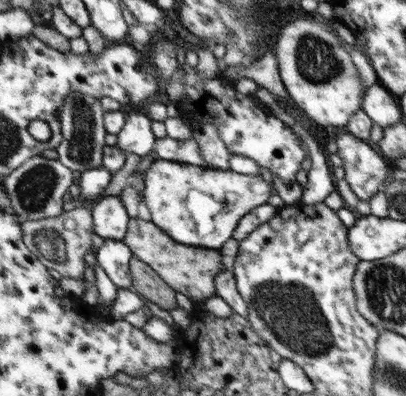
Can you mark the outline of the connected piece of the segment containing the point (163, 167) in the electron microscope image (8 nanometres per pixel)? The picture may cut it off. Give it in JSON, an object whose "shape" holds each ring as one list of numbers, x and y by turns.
{"shape":[[161,158,155,159,143,176,145,176,145,183,141,197,143,204,151,213,151,221,181,244,217,251,234,235,233,230,237,230,243,216,249,214,251,208,265,204,271,194,271,188,261,180,261,174,251,176,231,169,224,171]]}

